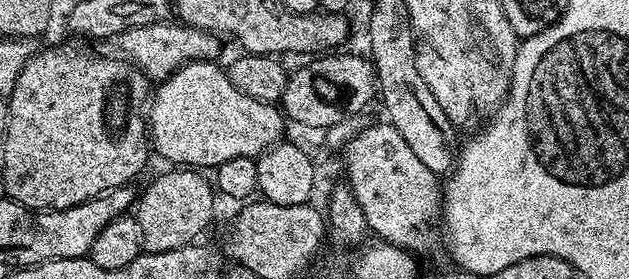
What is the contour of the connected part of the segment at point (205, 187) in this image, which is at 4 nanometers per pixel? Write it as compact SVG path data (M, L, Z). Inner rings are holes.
M170 168L167 174L152 179L143 194L141 191L137 195L136 217L145 253L172 252L201 239L198 237L214 218L214 198L216 199L211 179L202 174L205 173L194 168Z

